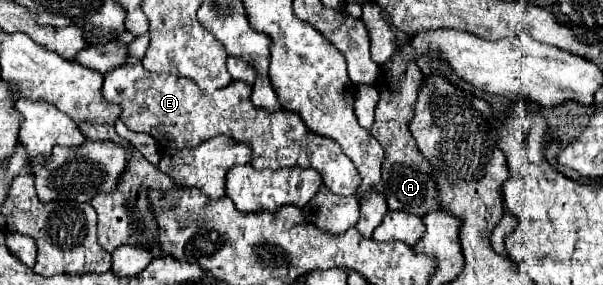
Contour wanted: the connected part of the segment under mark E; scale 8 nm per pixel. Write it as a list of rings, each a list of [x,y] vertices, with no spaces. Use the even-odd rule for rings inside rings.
[[[130,60],[120,68],[104,74],[102,94],[106,102],[122,108],[120,120],[134,132],[146,132],[156,138],[158,144],[170,148],[198,146],[218,134],[224,134],[236,142],[248,144],[252,150],[250,166],[256,170],[280,170],[288,166],[314,168],[320,172],[324,184],[342,196],[352,196],[360,184],[360,174],[354,162],[342,152],[342,148],[330,140],[308,132],[298,114],[288,110],[266,112],[254,108],[250,102],[250,86],[236,82],[220,88],[212,94],[204,94],[190,78],[174,74],[154,74],[144,70],[140,60]],[[318,142],[318,144],[316,144]]]

